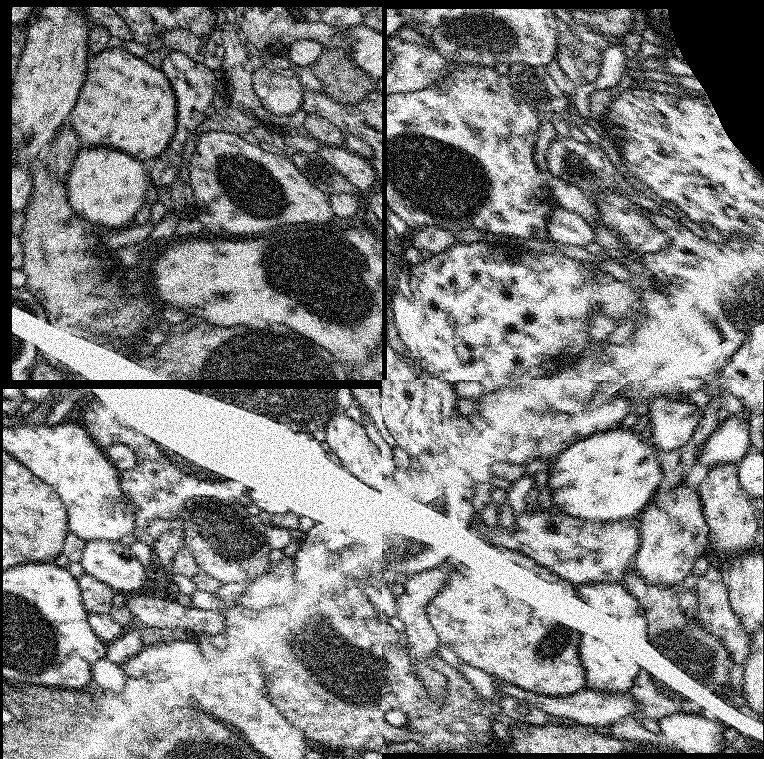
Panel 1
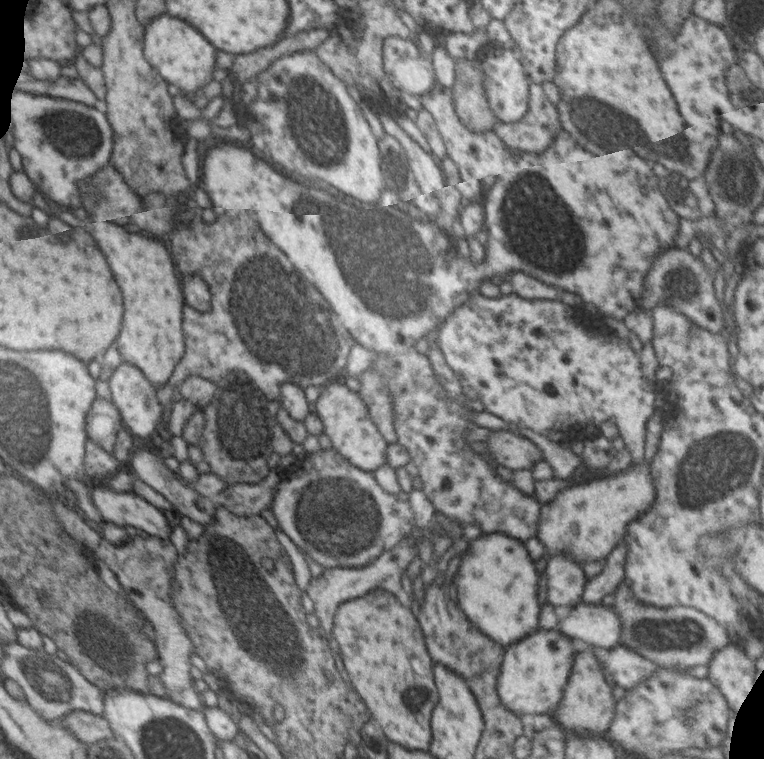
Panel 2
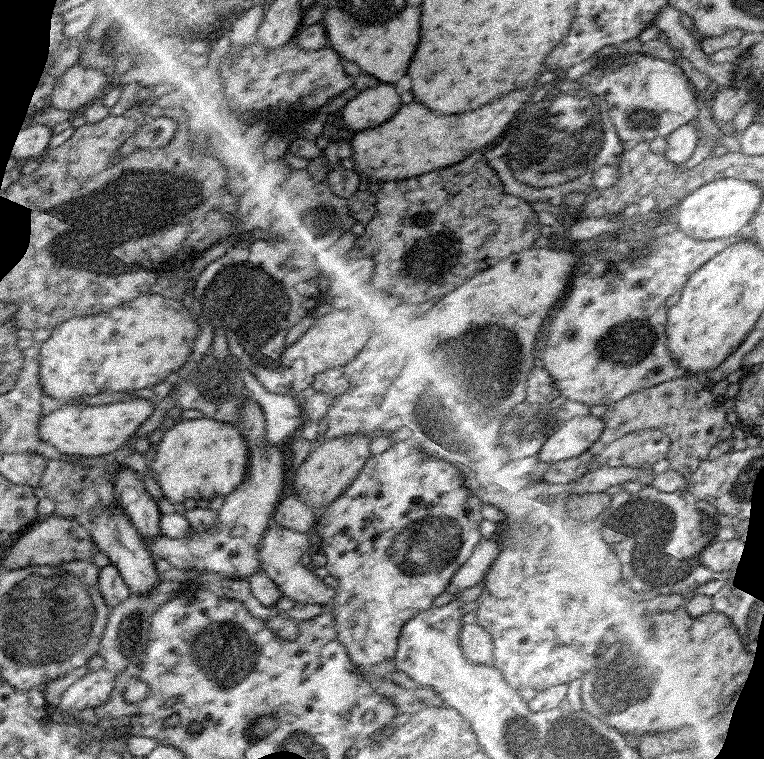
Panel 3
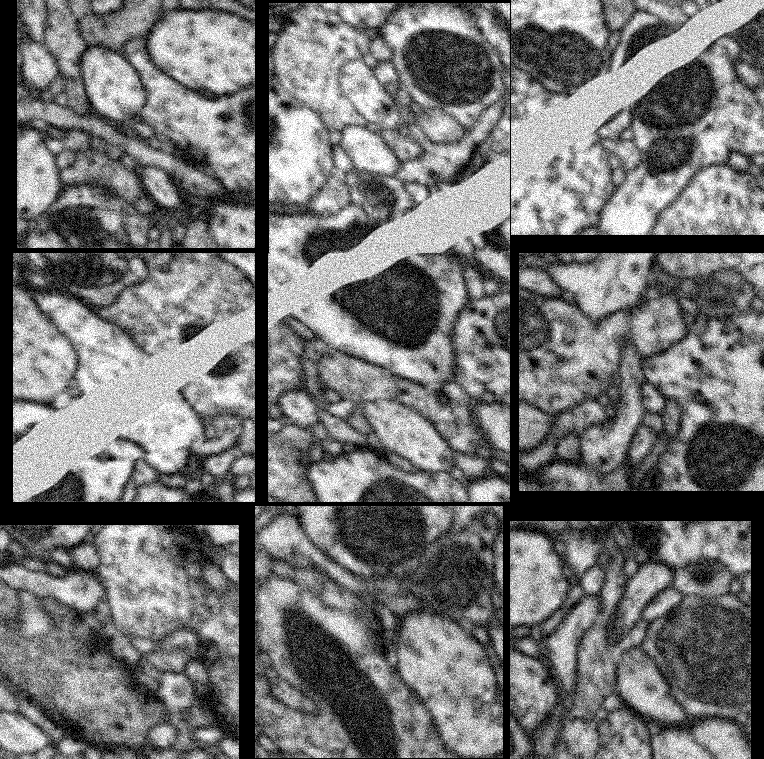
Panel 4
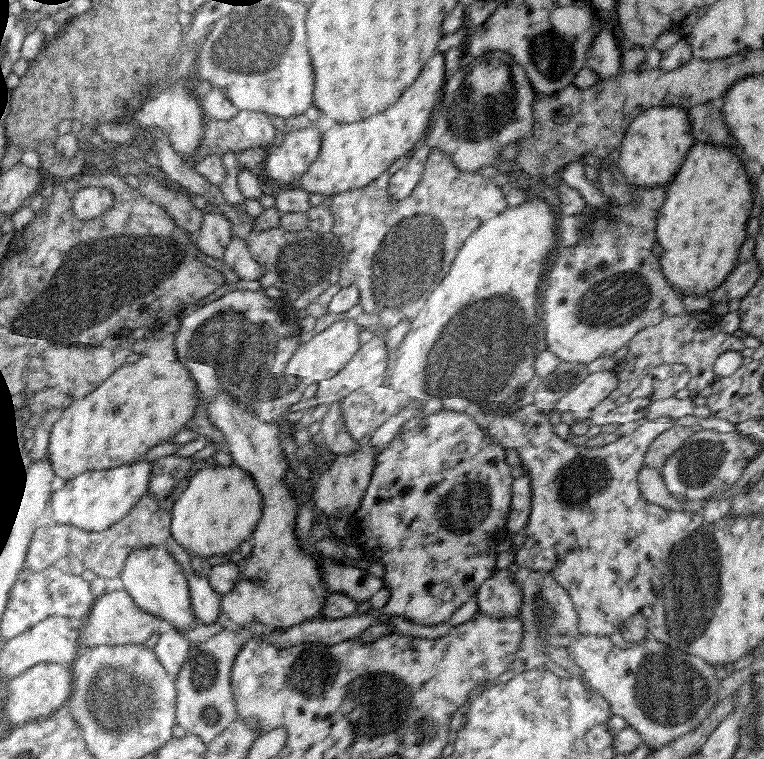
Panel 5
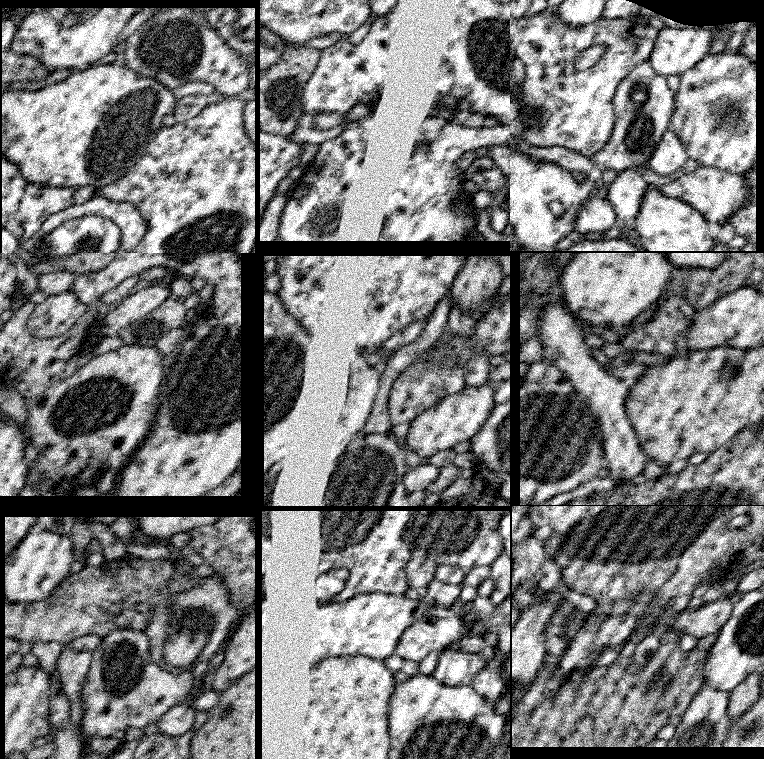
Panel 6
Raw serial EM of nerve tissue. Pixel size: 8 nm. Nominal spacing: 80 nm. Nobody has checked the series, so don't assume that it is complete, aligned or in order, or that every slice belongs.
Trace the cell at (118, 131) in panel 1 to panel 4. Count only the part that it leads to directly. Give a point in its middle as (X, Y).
(208, 50)

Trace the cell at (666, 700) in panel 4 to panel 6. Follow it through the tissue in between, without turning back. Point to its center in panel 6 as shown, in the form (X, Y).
(716, 193)

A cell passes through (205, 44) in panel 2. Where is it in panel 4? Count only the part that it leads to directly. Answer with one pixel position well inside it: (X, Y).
(115, 90)

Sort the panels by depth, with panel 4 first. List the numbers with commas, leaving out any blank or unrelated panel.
4, 3, 5, 6, 2, 1

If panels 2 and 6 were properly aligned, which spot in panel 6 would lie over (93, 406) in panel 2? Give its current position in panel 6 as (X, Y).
(436, 677)

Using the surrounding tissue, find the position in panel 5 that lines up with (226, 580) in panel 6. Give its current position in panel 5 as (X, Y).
(457, 162)

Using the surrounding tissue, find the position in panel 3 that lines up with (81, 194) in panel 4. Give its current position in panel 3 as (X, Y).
(615, 154)

